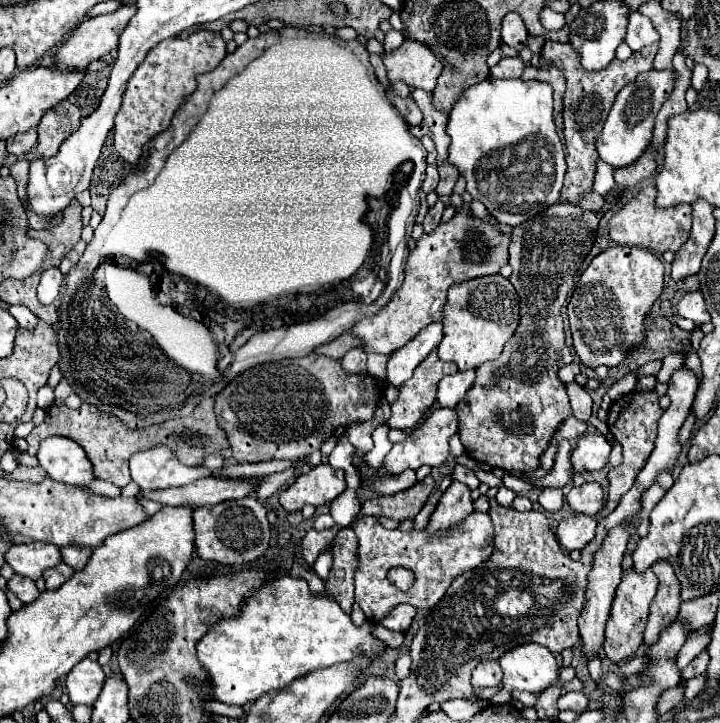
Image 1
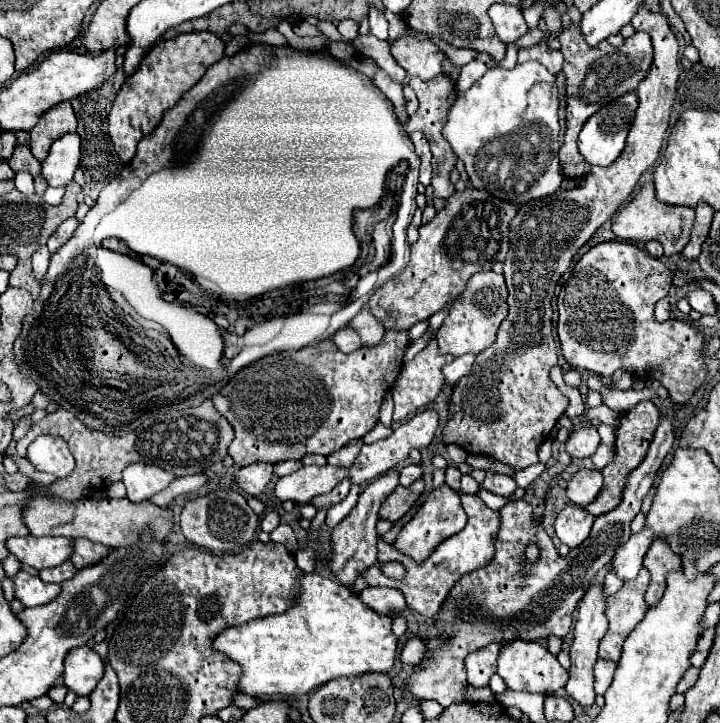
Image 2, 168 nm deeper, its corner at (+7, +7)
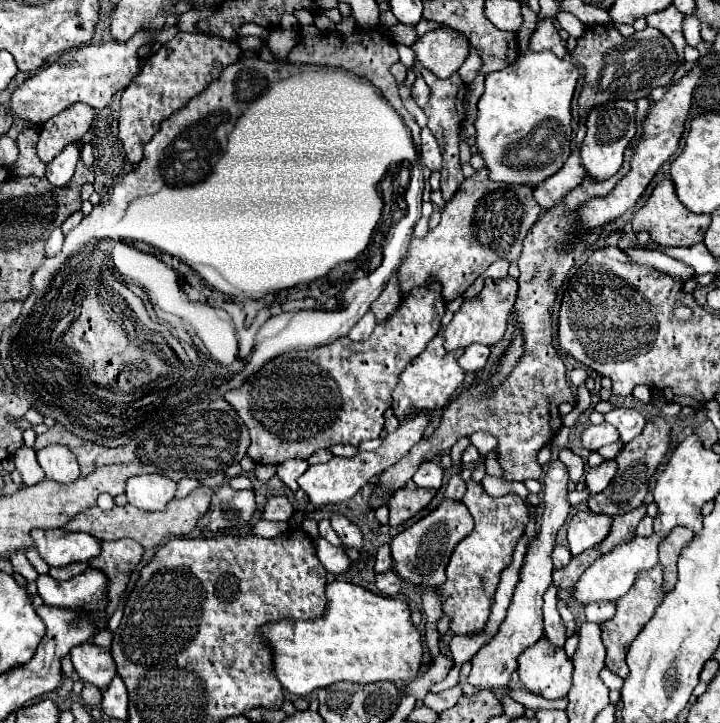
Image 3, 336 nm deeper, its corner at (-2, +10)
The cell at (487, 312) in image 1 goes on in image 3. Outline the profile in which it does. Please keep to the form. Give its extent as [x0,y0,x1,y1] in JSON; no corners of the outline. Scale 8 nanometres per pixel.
[445,276,517,350]

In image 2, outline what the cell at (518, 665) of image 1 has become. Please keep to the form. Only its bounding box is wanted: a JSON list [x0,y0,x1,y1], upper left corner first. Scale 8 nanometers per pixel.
[498,639,568,695]

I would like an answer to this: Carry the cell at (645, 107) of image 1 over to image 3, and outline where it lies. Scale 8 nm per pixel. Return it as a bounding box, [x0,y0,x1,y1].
[581,100,637,180]

